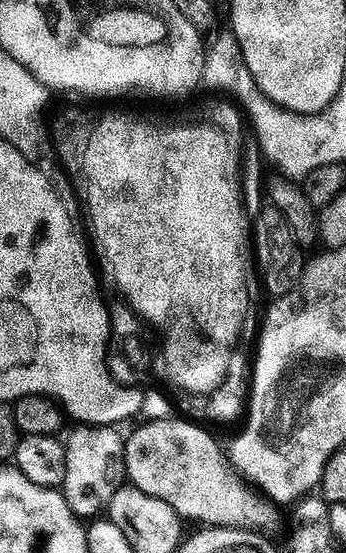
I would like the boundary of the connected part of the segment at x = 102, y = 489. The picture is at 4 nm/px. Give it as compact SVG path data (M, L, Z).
M74 425L71 428L70 436L64 439L66 464L60 490L75 515L94 517L101 512L98 511L101 507L102 510L109 508L112 493L116 493L126 479L126 440L123 432L118 432L121 430L114 425Z

